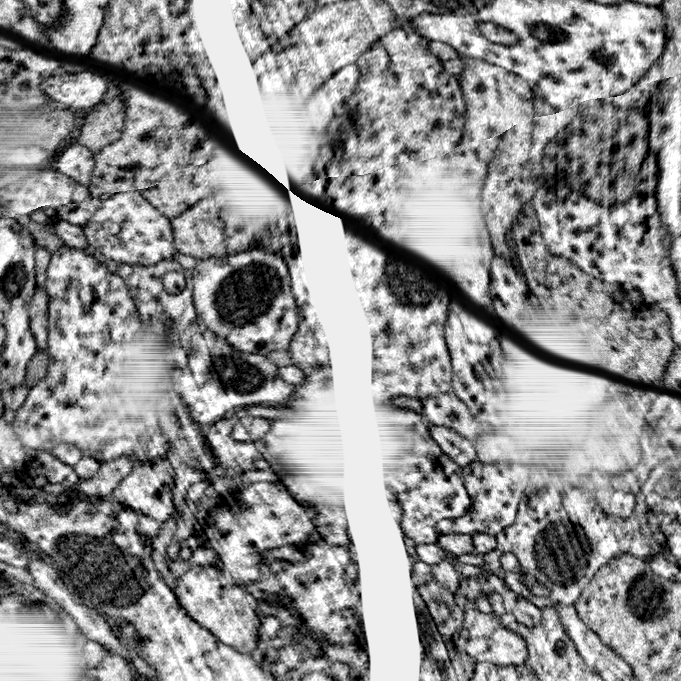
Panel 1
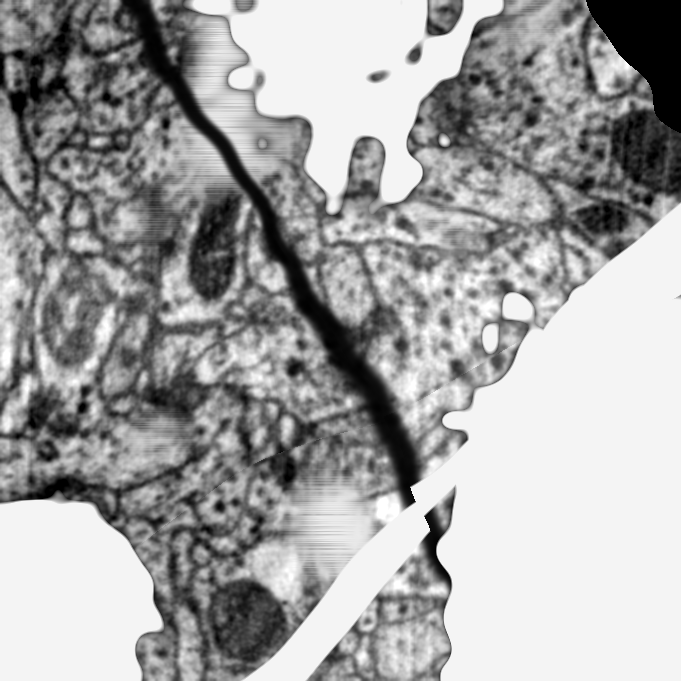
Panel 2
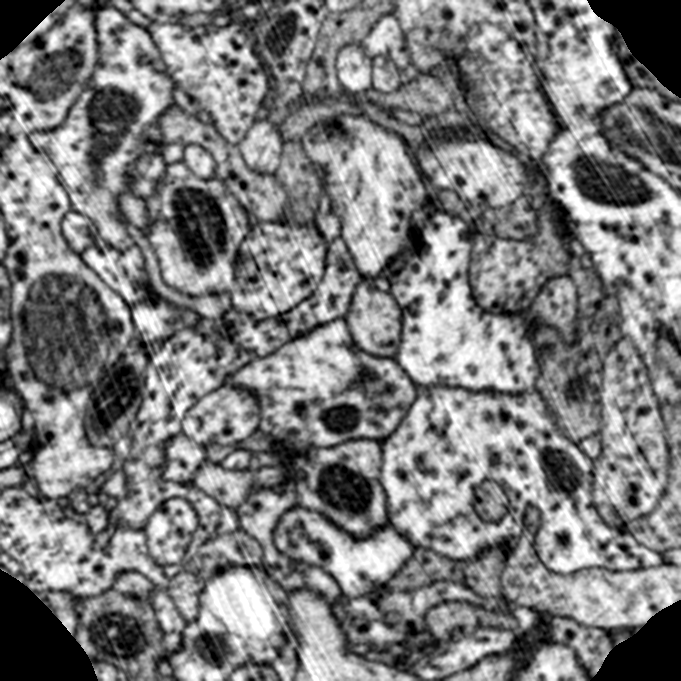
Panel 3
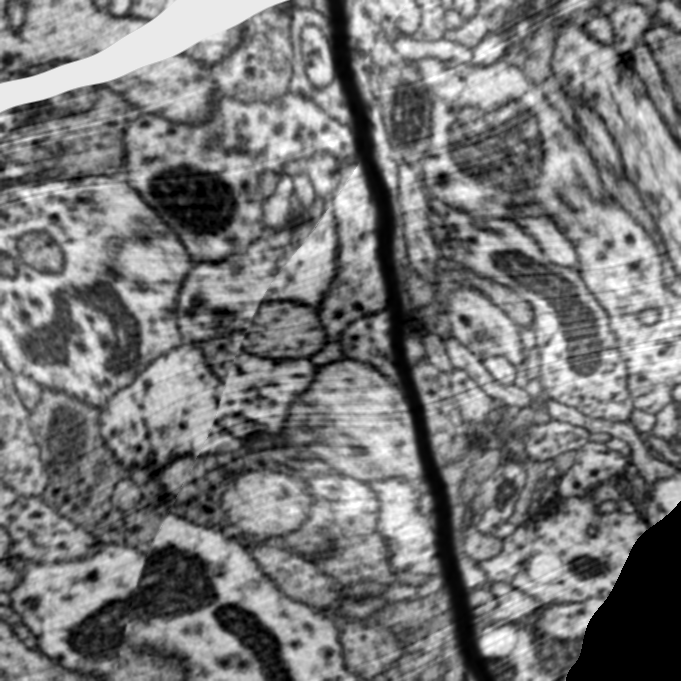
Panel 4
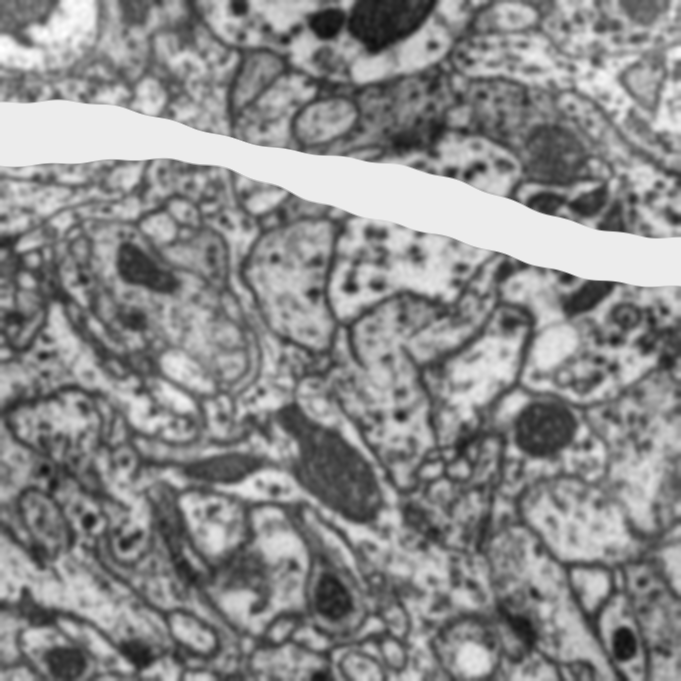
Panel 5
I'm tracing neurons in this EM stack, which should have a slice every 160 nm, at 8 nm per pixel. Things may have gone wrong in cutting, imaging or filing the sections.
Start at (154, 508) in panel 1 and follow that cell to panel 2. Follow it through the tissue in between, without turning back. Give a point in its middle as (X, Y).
(94, 454)

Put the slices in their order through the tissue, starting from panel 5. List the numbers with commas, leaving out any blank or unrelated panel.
5, 4, 3, 2, 1

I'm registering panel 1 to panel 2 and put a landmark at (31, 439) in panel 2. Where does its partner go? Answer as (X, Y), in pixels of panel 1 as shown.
(201, 558)

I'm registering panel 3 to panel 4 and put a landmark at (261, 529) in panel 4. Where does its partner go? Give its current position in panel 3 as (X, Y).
(505, 161)

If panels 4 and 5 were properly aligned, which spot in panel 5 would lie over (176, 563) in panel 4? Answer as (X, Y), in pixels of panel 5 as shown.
(385, 41)

